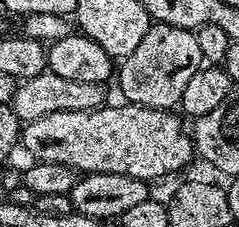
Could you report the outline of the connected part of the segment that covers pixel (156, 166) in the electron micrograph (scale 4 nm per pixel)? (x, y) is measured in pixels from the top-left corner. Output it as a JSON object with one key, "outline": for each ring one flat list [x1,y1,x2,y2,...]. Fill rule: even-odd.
{"outline":[[120,104,116,109,57,111,53,115,45,115,45,119,28,121,21,129,22,148,27,148,35,161,61,163,80,174,117,172,148,183,155,183,158,177,181,172,191,157,196,156,195,143,178,112]]}

